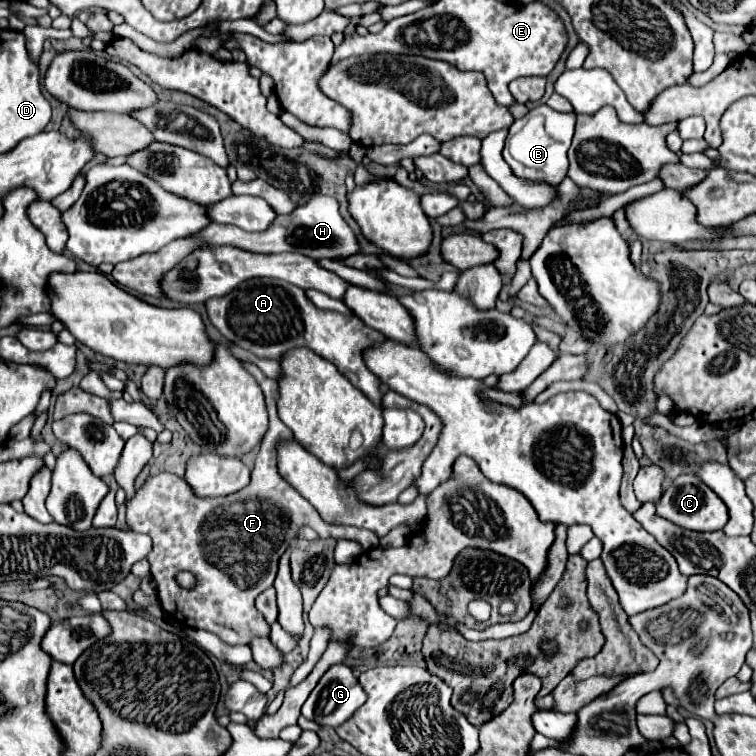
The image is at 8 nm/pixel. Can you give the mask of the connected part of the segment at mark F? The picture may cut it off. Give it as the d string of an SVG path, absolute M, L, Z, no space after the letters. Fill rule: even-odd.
M245 363L245 369L261 385L269 413L269 429L261 441L261 449L251 471L251 483L233 495L199 499L193 495L183 477L159 473L149 477L135 497L127 501L127 527L153 539L153 549L149 551L147 561L157 583L161 609L187 627L215 633L229 645L247 645L253 637L269 637L269 625L255 609L255 597L273 585L277 563L291 547L301 527L315 529L321 539L355 541L363 547L363 551L379 545L379 537L369 529L325 523L307 499L281 479L277 473L275 443L291 439L293 435L277 415L277 383L265 377L261 369L251 363ZM181 569L191 571L197 577L193 591L177 587L175 573Z

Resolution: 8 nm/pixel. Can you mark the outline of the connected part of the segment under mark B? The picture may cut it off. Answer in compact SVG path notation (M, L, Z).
M546 104L531 109L523 119L513 123L517 125L515 133L513 125L509 127L503 159L519 179L549 185L561 183L561 179L567 175L567 151L573 137L573 123L575 113L559 113Z

